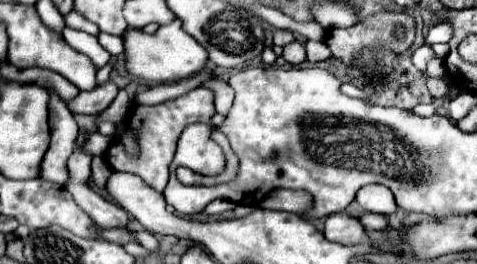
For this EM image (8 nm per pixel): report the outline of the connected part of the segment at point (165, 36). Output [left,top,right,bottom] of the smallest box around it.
[125,19,209,86]

